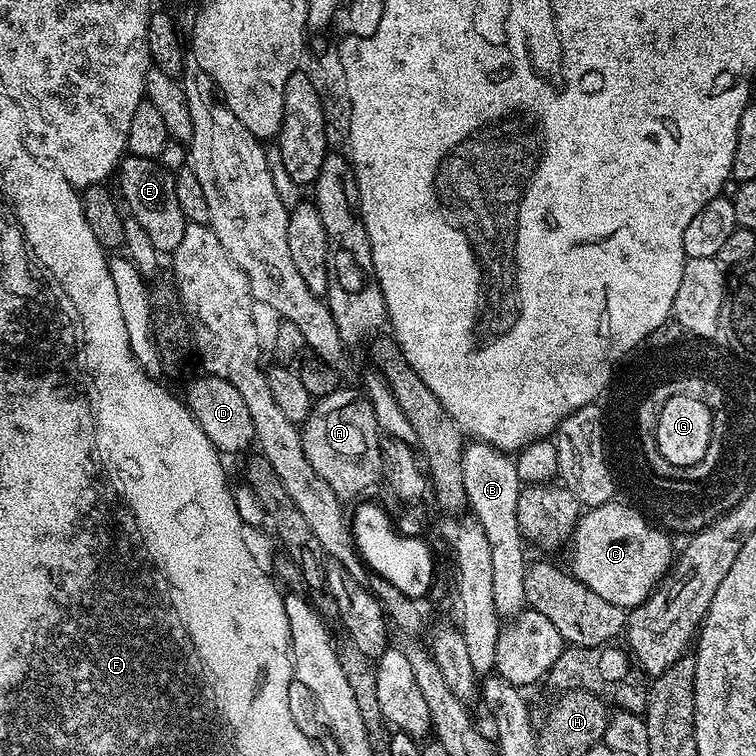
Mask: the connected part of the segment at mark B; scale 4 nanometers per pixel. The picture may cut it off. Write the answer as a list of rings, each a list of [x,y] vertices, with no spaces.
[[[468,442],[464,445],[462,454],[462,476],[464,478],[464,489],[468,495],[467,507],[471,515],[481,524],[486,532],[487,541],[490,542],[491,561],[494,572],[494,606],[500,618],[516,618],[525,611],[524,583],[529,565],[524,564],[524,547],[526,541],[518,526],[518,498],[522,482],[518,478],[516,461],[509,453],[502,452],[492,444],[483,442]]]

